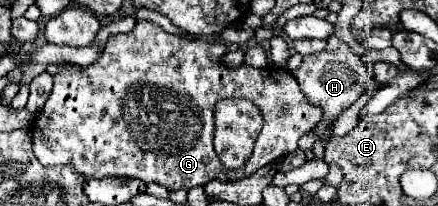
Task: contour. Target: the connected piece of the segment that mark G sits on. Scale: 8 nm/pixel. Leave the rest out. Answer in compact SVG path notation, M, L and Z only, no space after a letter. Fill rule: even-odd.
M137 20L135 28L129 32L129 34L115 34L115 36L109 36L107 40L107 46L101 54L101 58L87 66L87 68L79 68L79 66L65 66L61 64L59 66L59 72L53 76L53 90L51 90L51 96L47 98L43 110L37 114L37 120L35 120L35 126L37 130L33 130L33 152L37 156L37 160L43 164L43 166L57 166L57 164L65 164L65 166L73 166L79 174L83 176L93 176L93 178L105 178L105 176L125 176L125 178L137 178L137 180L143 180L143 182L157 182L161 186L165 186L167 190L177 190L177 188L185 188L189 190L191 186L203 186L205 182L217 178L217 180L239 180L239 178L245 178L249 176L251 172L259 170L261 166L267 166L267 164L273 164L277 162L281 156L285 154L291 154L297 150L297 140L301 138L303 132L311 130L313 126L317 126L321 122L321 116L323 116L323 110L315 104L311 104L301 88L299 88L299 82L297 78L287 70L287 68L277 68L277 66L265 66L265 68L253 68L253 66L239 66L239 68L225 68L221 64L221 56L225 54L225 46L223 44L209 44L207 40L187 40L187 38L181 38L181 36L173 36L169 32L165 32L159 24L151 22L151 20ZM225 98L247 98L251 100L263 114L263 120L265 120L265 126L261 128L259 132L259 138L255 142L255 150L253 150L253 156L249 158L249 162L245 164L245 168L239 168L237 172L225 172L223 166L219 166L219 158L213 150L213 132L215 132L215 122L213 122L213 110L215 110L215 104L219 100L225 100Z

